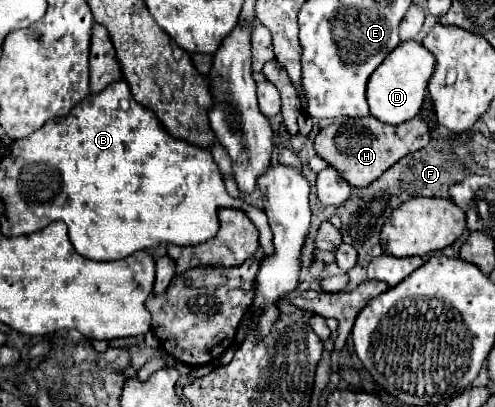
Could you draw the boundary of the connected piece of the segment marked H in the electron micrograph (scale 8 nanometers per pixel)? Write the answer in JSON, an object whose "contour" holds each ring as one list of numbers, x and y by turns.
{"contour":[[366,116,348,118,344,124,332,124,328,128,322,128,314,140,314,148,316,154,324,158,332,168,336,168,350,186,368,186,400,158,428,146,428,142,430,128,420,118,412,118,400,126,390,126,374,116]]}

